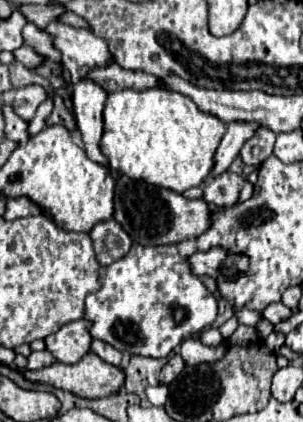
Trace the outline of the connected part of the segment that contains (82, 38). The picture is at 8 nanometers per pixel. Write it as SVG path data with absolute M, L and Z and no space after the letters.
M51 20L43 30L53 38L53 48L61 52L61 62L71 72L73 84L95 66L111 64L105 40L93 36L91 30L71 28L59 20Z

